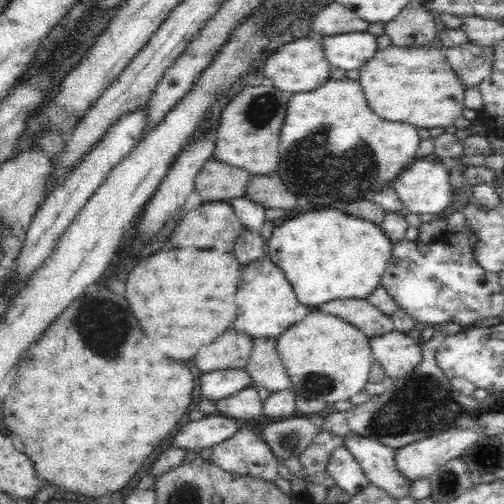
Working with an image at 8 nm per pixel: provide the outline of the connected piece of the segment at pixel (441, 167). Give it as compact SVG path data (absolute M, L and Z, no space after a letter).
M416 159L392 181L392 189L410 213L436 214L448 208L454 193L449 167L439 159Z

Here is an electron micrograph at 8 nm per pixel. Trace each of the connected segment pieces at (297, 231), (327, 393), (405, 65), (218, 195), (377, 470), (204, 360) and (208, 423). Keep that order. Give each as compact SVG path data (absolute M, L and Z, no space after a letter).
M334 208L308 210L304 214L284 218L275 224L270 235L271 238L266 241L266 254L274 265L282 269L292 285L298 302L311 308L336 299L366 299L377 286L381 285L382 273L388 266L394 246L379 224L344 214L342 210Z
M309 312L280 334L277 353L291 378L291 389L295 394L334 404L364 391L368 384L375 361L369 340L360 329L341 318L324 312Z
M430 45L424 46L388 46L378 49L376 54L360 68L359 83L361 84L367 105L384 120L390 122L406 122L416 129L445 128L454 125L454 122L462 116L465 109L464 91L467 89L450 68L445 59L444 49L438 49Z
M212 158L202 165L194 187L203 201L229 201L244 197L252 178L247 170Z
M354 433L343 438L343 445L353 454L370 484L385 490L395 499L409 495L414 480L408 480L396 468L395 449L374 438Z
M230 328L210 346L202 346L198 354L194 356L194 362L202 373L232 368L242 369L247 365L252 347L253 338L251 336L238 334L233 328Z
M222 414L205 415L201 420L191 420L176 432L173 444L178 448L199 451L212 448L240 430L240 420Z

